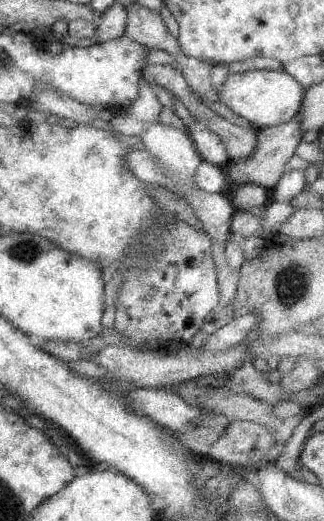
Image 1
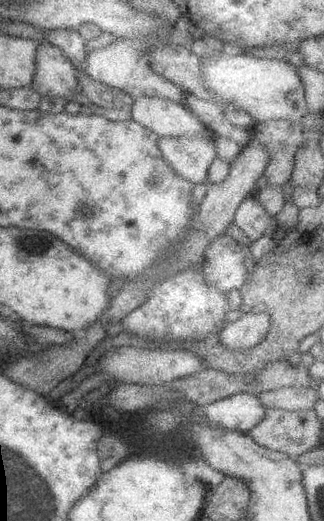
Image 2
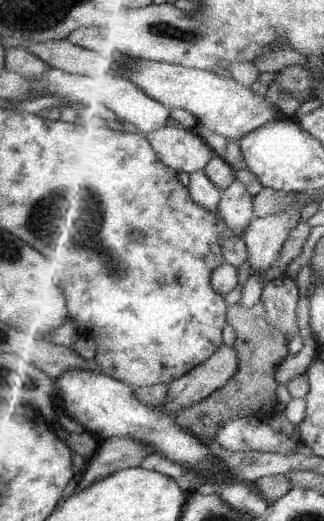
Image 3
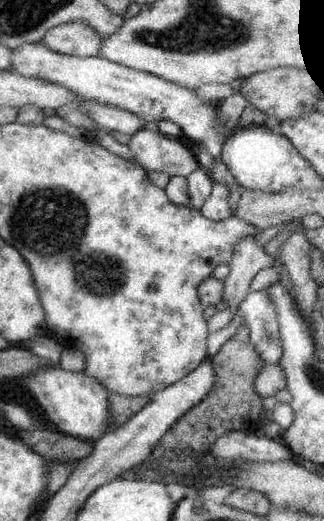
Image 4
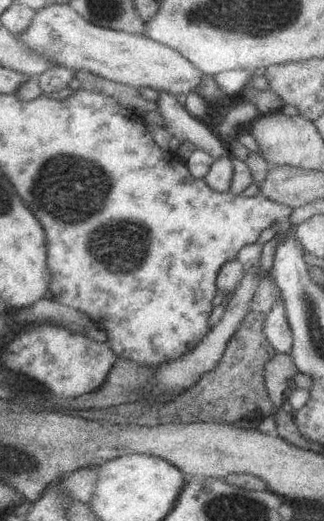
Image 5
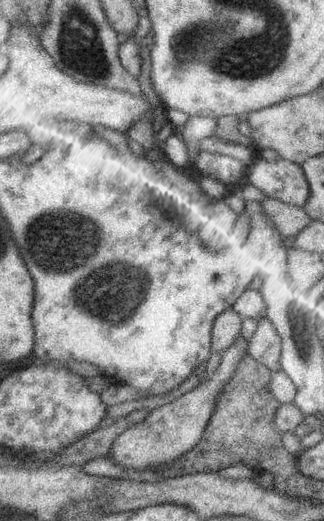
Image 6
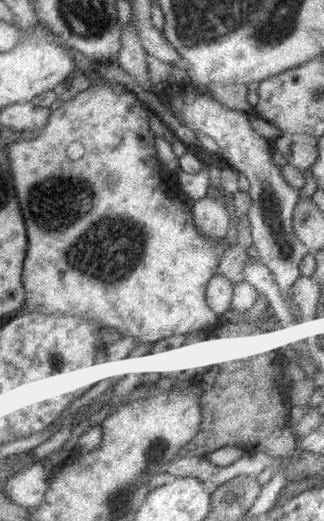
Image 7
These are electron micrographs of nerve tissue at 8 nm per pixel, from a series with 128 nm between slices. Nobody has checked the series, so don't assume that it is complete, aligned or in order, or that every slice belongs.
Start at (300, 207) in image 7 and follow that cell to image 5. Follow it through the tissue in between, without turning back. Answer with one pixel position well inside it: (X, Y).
(318, 235)

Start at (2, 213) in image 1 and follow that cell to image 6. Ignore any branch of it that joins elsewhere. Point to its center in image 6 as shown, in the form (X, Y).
(82, 209)

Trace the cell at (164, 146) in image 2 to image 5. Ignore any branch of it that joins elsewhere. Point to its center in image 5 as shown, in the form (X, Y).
(176, 116)

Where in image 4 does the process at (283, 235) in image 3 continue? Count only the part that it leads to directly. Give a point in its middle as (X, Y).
(249, 258)

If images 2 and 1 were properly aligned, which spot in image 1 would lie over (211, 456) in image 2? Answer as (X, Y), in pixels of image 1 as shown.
(183, 468)

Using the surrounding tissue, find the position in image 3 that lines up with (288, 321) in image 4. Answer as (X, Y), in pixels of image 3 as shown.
(305, 316)

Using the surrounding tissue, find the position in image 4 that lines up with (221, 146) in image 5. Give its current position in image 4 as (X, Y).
(198, 169)

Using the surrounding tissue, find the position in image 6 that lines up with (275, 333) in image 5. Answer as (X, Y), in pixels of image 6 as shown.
(272, 376)

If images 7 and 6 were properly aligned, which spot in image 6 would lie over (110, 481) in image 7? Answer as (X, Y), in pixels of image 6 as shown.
(109, 499)

